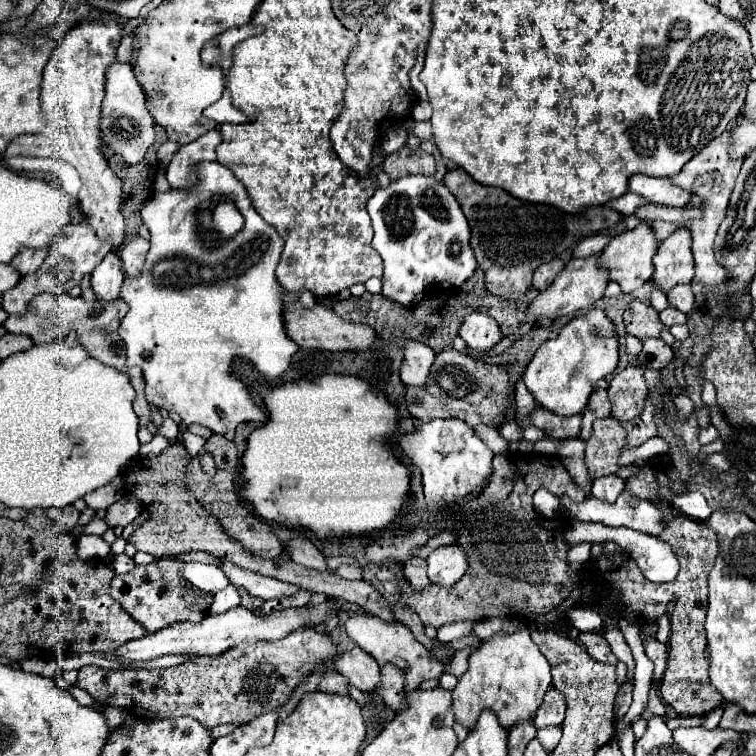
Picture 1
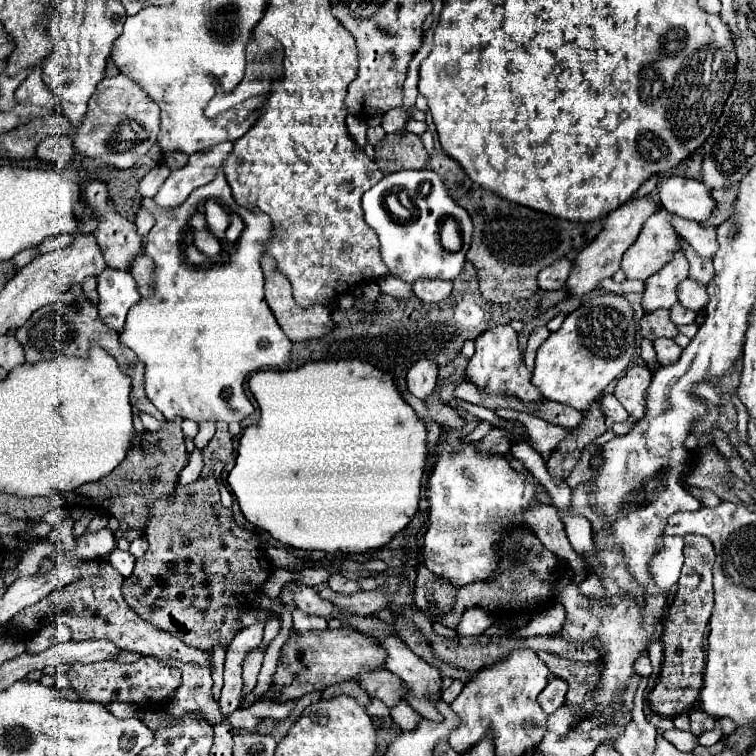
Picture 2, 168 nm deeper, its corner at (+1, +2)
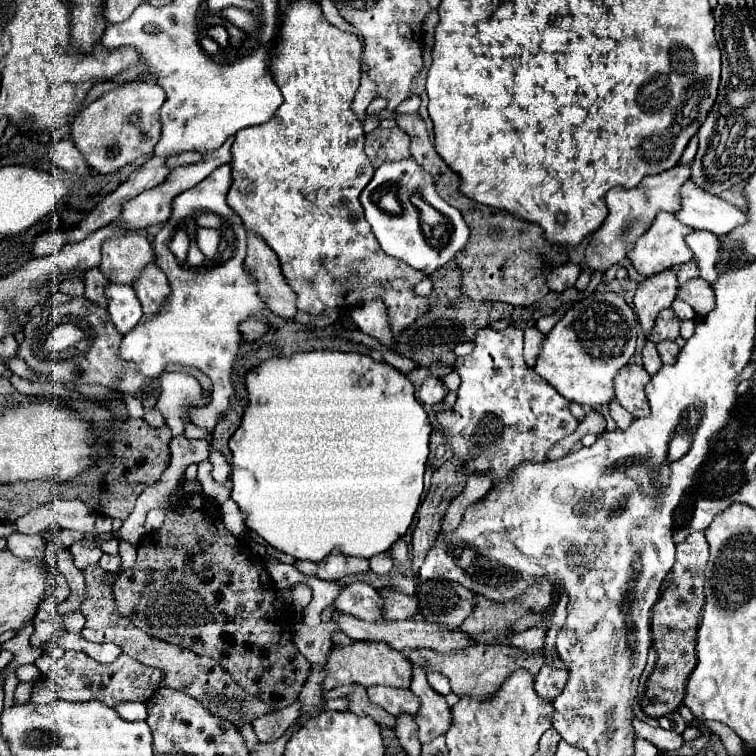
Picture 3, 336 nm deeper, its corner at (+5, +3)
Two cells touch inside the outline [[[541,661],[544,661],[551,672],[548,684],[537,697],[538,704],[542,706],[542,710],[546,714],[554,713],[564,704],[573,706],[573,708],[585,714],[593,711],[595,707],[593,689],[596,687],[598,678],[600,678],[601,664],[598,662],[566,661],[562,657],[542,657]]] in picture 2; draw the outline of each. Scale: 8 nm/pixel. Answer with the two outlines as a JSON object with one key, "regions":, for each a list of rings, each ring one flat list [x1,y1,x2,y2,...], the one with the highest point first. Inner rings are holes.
{"regions":[[[542,657,551,676,559,677,568,684,566,702,569,706,587,714,595,707,593,689,600,678,598,662,566,661,562,657]],[[549,676,545,689,538,694,537,701,546,714,554,713,556,709,562,707,566,702,566,692,568,684,559,677]]]}

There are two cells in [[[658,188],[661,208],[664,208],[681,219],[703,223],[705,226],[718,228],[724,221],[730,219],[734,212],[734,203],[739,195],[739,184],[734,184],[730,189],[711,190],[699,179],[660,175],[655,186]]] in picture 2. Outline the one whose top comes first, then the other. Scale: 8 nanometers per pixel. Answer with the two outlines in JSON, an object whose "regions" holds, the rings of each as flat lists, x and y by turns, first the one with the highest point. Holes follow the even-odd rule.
{"regions":[[[660,175,655,187,661,208,681,219,704,223,717,210,711,189,699,179]],[[734,184,730,189,711,190,711,194,716,201,717,210,715,210,710,220,703,224,718,228,724,221,732,217,734,203,739,195,739,184]]]}

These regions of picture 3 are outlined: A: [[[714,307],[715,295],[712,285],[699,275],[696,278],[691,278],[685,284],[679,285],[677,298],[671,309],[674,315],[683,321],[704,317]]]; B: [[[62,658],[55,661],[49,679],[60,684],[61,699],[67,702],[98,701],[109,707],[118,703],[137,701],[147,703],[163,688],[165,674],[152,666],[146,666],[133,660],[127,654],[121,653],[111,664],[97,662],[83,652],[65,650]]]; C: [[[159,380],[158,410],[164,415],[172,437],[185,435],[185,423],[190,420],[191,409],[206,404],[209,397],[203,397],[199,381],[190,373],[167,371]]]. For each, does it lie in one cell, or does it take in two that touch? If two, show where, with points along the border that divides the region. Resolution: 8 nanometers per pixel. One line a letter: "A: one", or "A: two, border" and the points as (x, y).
A: two, border (677, 297), (682, 299), (698, 317)
B: one
C: one

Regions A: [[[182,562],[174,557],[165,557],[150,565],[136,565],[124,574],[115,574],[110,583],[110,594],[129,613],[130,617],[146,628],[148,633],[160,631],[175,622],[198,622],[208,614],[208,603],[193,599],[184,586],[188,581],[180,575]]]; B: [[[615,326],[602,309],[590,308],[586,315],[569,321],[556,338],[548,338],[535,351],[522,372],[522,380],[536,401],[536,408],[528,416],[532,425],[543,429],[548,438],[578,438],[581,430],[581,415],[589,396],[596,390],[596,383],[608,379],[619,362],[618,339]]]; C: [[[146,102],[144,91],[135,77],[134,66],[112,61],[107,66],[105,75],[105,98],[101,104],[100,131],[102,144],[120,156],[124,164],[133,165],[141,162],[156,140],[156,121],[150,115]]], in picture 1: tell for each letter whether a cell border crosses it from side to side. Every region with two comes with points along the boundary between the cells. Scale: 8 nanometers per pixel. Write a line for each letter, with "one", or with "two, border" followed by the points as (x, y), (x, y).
A: one
B: two, border (536, 406), (543, 406), (561, 415), (581, 414)
C: one

